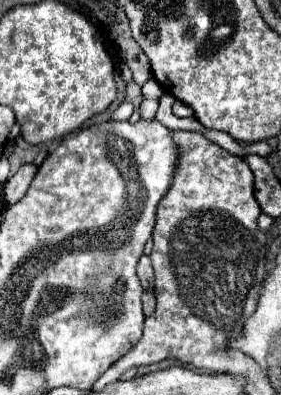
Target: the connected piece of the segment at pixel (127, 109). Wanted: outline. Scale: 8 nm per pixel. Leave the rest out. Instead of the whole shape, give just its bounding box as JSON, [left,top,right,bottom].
[111,102,134,121]

